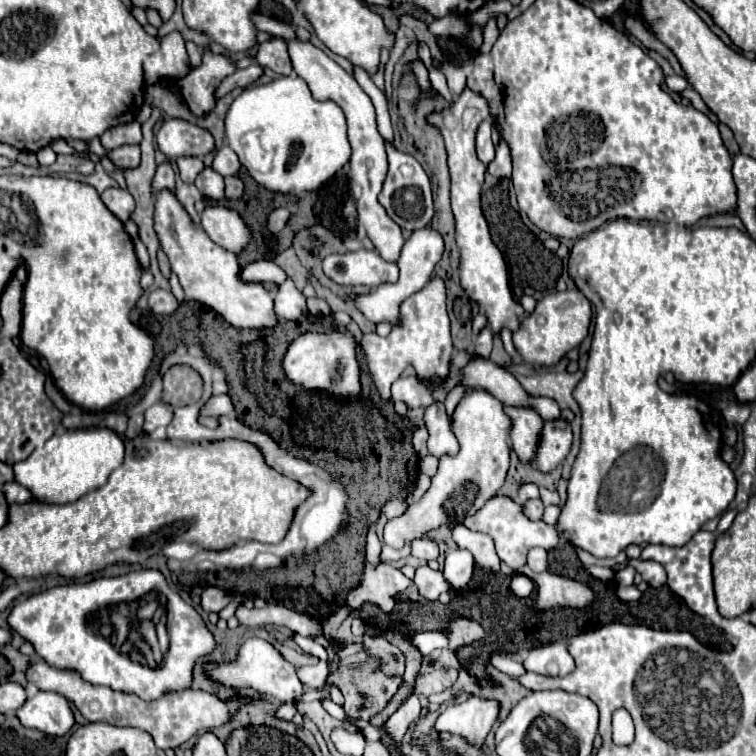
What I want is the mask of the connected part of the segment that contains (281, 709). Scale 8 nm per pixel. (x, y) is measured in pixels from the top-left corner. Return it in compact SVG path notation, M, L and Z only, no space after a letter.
M285 703L282 706L278 706L278 710L274 712L274 718L278 720L292 720L294 714L296 714L297 703Z

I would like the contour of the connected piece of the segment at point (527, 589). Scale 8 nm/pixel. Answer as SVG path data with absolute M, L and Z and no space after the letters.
M514 574L514 576L512 576L512 582L510 582L510 590L512 590L518 598L526 598L526 596L532 594L534 582L532 582L528 576L524 576L524 574Z

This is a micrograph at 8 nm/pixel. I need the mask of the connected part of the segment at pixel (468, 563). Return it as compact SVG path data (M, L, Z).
M452 550L446 556L442 574L452 590L466 588L468 582L472 580L472 572L474 572L474 560L468 550Z

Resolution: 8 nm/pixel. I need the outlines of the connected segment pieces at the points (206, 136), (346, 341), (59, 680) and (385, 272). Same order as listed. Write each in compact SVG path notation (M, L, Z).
M180 118L164 120L156 134L156 142L170 160L178 156L204 156L214 148L210 132Z
M356 322L348 324L346 332L330 332L330 334L312 334L306 332L300 338L296 338L286 356L284 356L284 370L286 376L308 390L324 390L328 394L338 394L344 388L346 396L358 396L360 394L360 380L358 380L358 362L356 362L356 344L360 344L362 330Z
M38 658L38 662L34 662L28 668L26 676L34 688L54 690L54 692L66 696L70 702L76 704L76 708L82 712L82 716L88 722L106 722L112 726L132 726L132 728L146 730L148 734L152 734L156 746L162 750L176 748L198 732L214 730L222 724L228 724L234 718L234 714L250 702L250 698L246 698L246 696L232 698L232 700L220 700L218 696L214 696L210 692L194 690L194 688L174 692L174 694L164 694L162 698L158 698L154 702L146 702L146 700L140 700L136 694L114 692L106 686L92 686L92 684L84 682L76 672L52 668L40 658Z
M358 250L326 256L324 274L340 286L364 284L376 288L380 284L380 276L398 276L398 266L382 260L374 250Z

